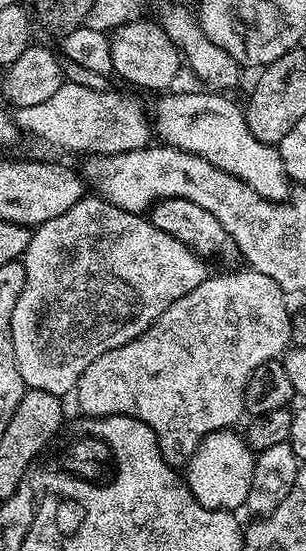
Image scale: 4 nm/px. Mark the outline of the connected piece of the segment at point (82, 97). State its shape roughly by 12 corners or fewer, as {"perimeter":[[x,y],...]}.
{"perimeter":[[63,82],[16,122],[62,151],[139,151],[132,96]]}

